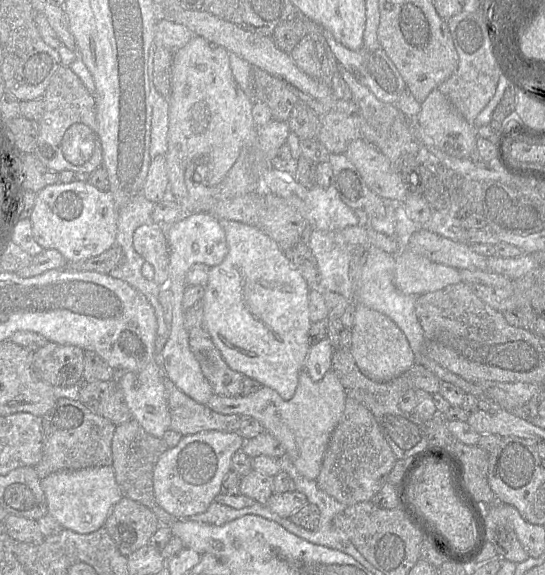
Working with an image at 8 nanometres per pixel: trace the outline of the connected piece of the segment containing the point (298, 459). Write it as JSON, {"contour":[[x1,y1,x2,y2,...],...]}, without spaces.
{"contour":[[303,369,299,374,295,394,290,400,284,400,274,389,263,386,247,396,226,397,214,394,207,406,220,414,237,414,257,419,264,431,284,446,299,473,309,480,316,480,331,435,343,415,346,399,347,394,335,371,330,369,320,381,315,382]]}

